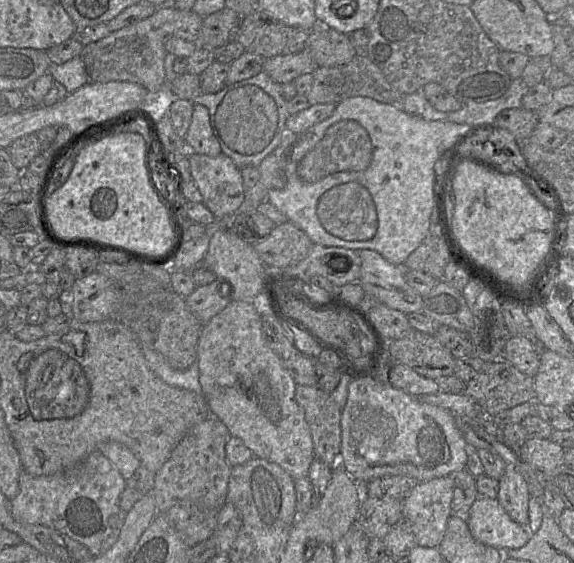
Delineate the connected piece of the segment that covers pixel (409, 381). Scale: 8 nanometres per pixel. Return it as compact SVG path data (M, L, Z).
M399 362L391 364L389 382L413 396L434 394L440 391L434 379L422 376L409 366Z

